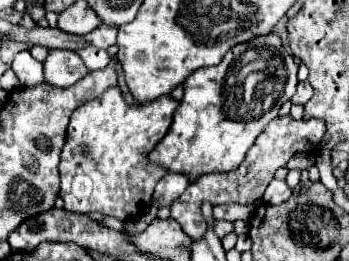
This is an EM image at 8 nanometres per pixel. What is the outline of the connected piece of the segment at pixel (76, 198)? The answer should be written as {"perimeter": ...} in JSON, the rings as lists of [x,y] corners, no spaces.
{"perimeter":[[[115,86],[77,108],[71,116],[59,162],[59,196],[63,198],[63,208],[77,214],[99,212],[119,218],[121,222],[143,214],[151,204],[155,184],[167,174],[159,164],[151,164],[147,154],[171,128],[177,106],[179,102],[171,96],[161,96],[141,106],[129,106]]]}

